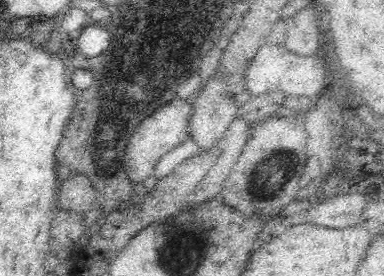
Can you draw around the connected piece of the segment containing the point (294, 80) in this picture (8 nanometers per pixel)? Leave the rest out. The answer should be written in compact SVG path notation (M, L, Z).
M277 37L264 44L251 59L242 76L242 83L251 95L261 95L261 93L267 93L271 89L283 89L285 93L293 93L295 97L307 95L307 97L317 99L326 92L328 73L329 71L324 69L318 56L295 56L295 54L285 50L282 42Z

